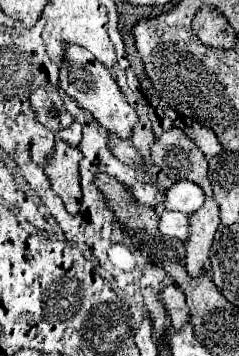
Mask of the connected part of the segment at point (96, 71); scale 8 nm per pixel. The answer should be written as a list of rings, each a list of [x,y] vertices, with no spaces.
[[[65,44],[65,56],[59,68],[59,86],[83,110],[87,110],[103,128],[117,134],[119,138],[131,138],[131,128],[137,124],[137,114],[125,102],[125,96],[117,88],[109,70],[99,60],[93,60],[91,52],[85,52],[85,48],[77,44]]]

